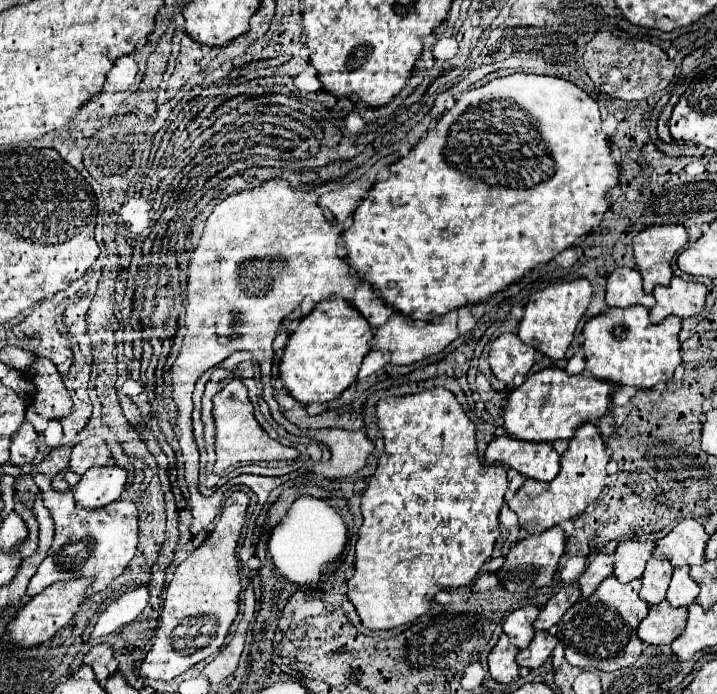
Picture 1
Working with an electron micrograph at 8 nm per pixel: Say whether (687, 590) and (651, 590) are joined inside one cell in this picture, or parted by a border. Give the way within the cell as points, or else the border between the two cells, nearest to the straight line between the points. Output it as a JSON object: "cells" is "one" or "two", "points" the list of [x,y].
{"cells":"two","points":[[666,599],[667,590],[669,589],[669,584],[672,578],[672,573],[674,572],[674,567]]}

